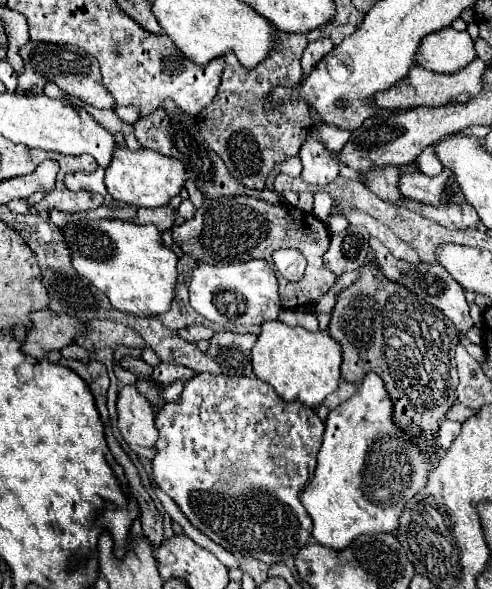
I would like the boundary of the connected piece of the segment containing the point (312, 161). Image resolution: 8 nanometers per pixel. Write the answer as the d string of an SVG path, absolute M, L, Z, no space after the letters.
M310 112L312 116L312 130L306 138L306 142L300 148L300 160L302 160L302 178L308 184L314 184L318 188L330 184L336 176L338 176L338 166L334 154L324 146L322 140L316 138L316 128L322 126L320 116L316 116L316 112Z

